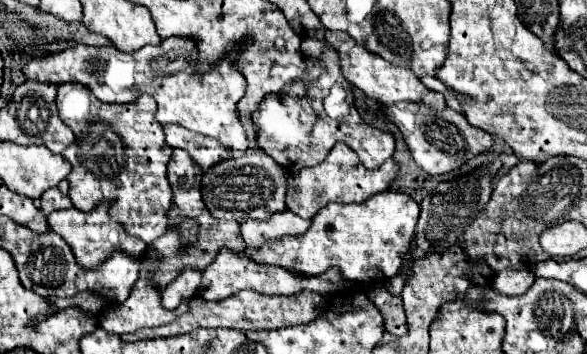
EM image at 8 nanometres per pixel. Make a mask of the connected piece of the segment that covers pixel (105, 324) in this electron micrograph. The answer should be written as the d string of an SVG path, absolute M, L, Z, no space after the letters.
M142 262L142 274L140 280L134 284L130 296L126 302L120 302L112 308L108 308L100 320L100 326L106 332L134 332L138 328L154 328L160 326L160 322L174 322L178 314L186 312L188 300L184 300L174 312L168 312L160 304L160 290L154 290L148 280L146 262Z

